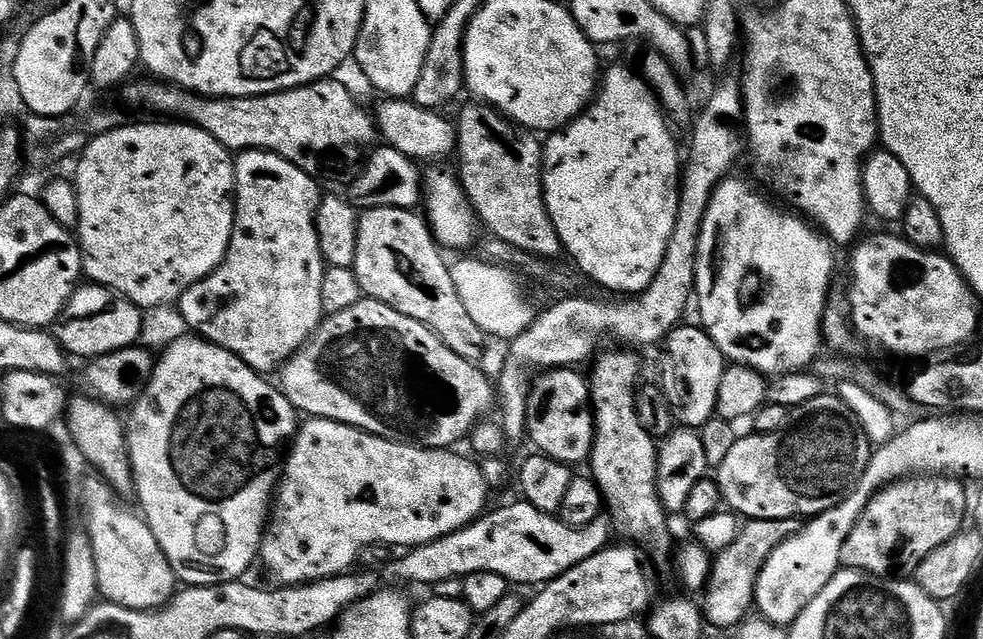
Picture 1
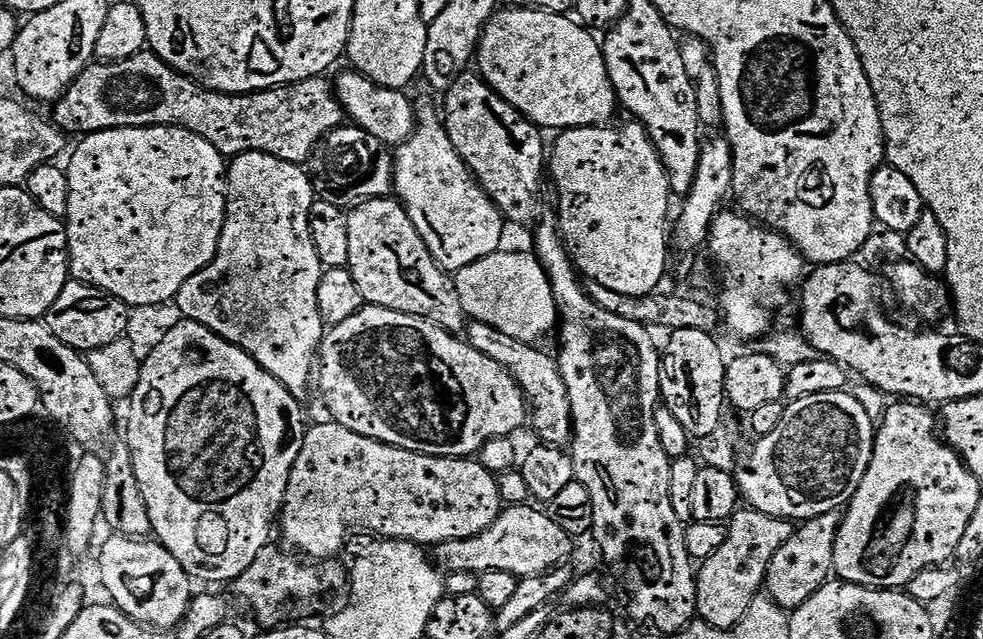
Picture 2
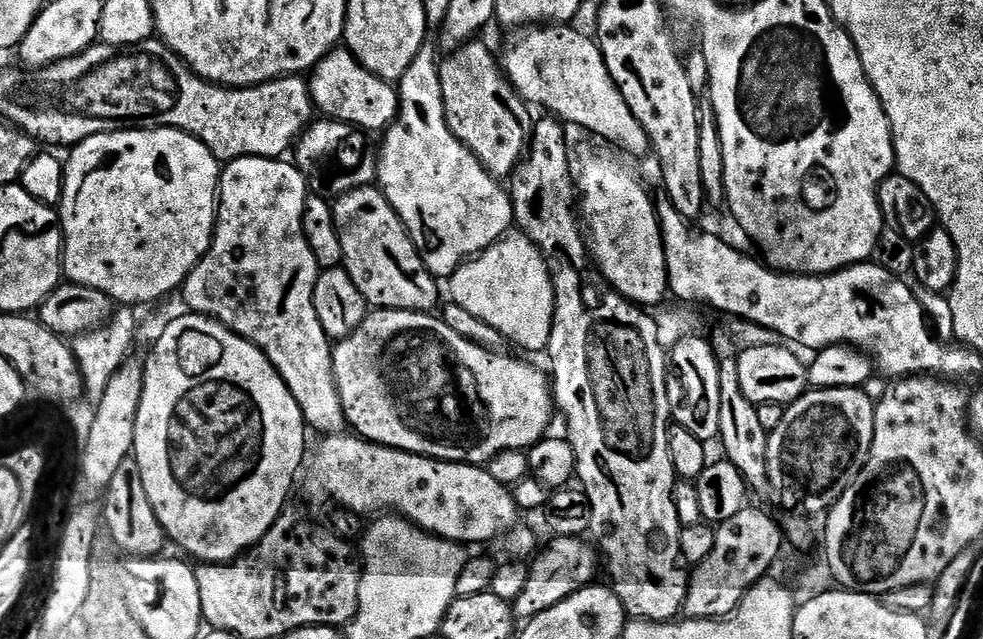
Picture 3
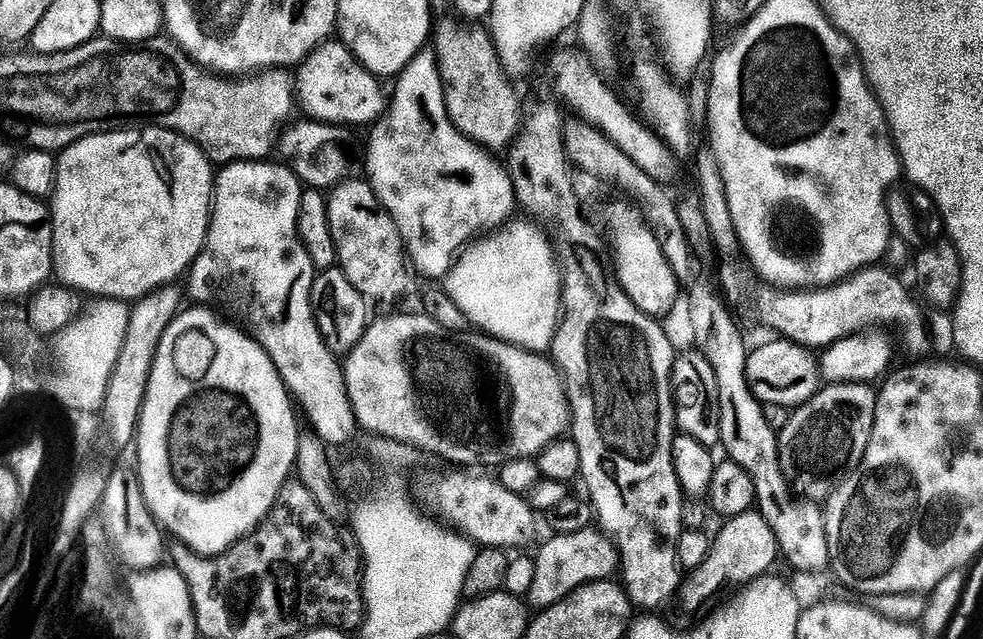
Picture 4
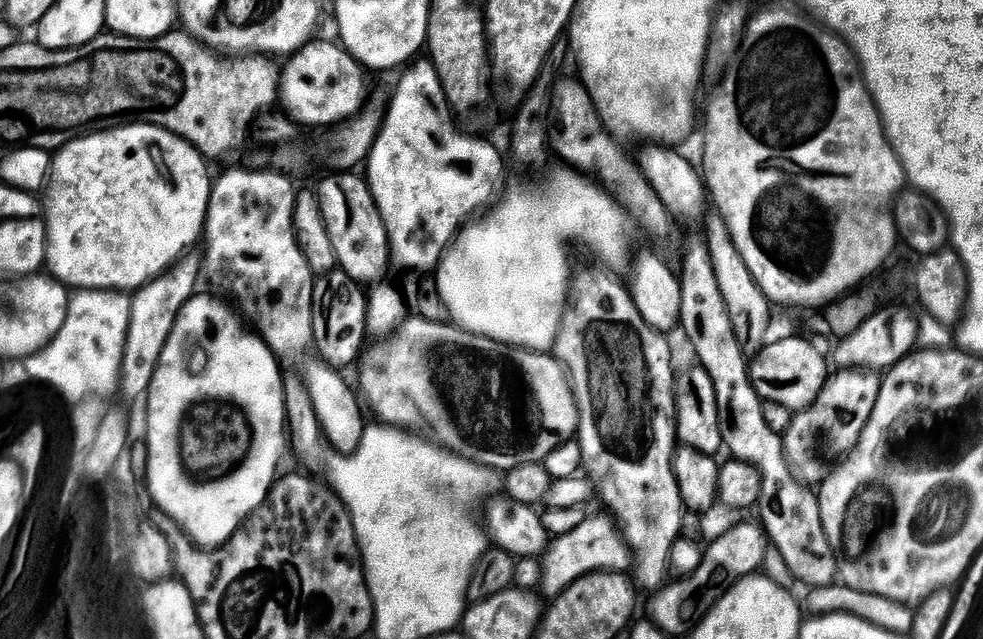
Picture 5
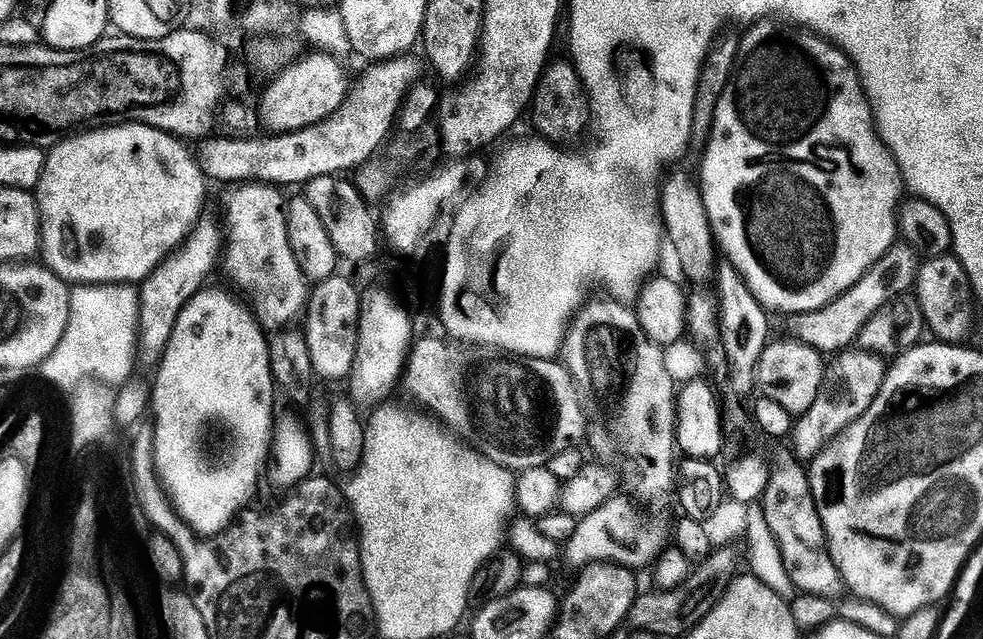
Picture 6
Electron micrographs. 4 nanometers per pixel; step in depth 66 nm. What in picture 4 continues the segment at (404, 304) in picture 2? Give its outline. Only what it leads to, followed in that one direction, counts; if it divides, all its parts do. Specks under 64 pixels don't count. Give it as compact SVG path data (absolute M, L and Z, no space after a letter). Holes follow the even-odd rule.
M349 178L333 187L328 197L328 217L330 230L334 236L337 259L350 282L354 283L355 288L364 295L365 299L374 302L390 300L402 295L408 288L408 272L404 269L406 256L402 241L392 218L380 205L369 181Z

